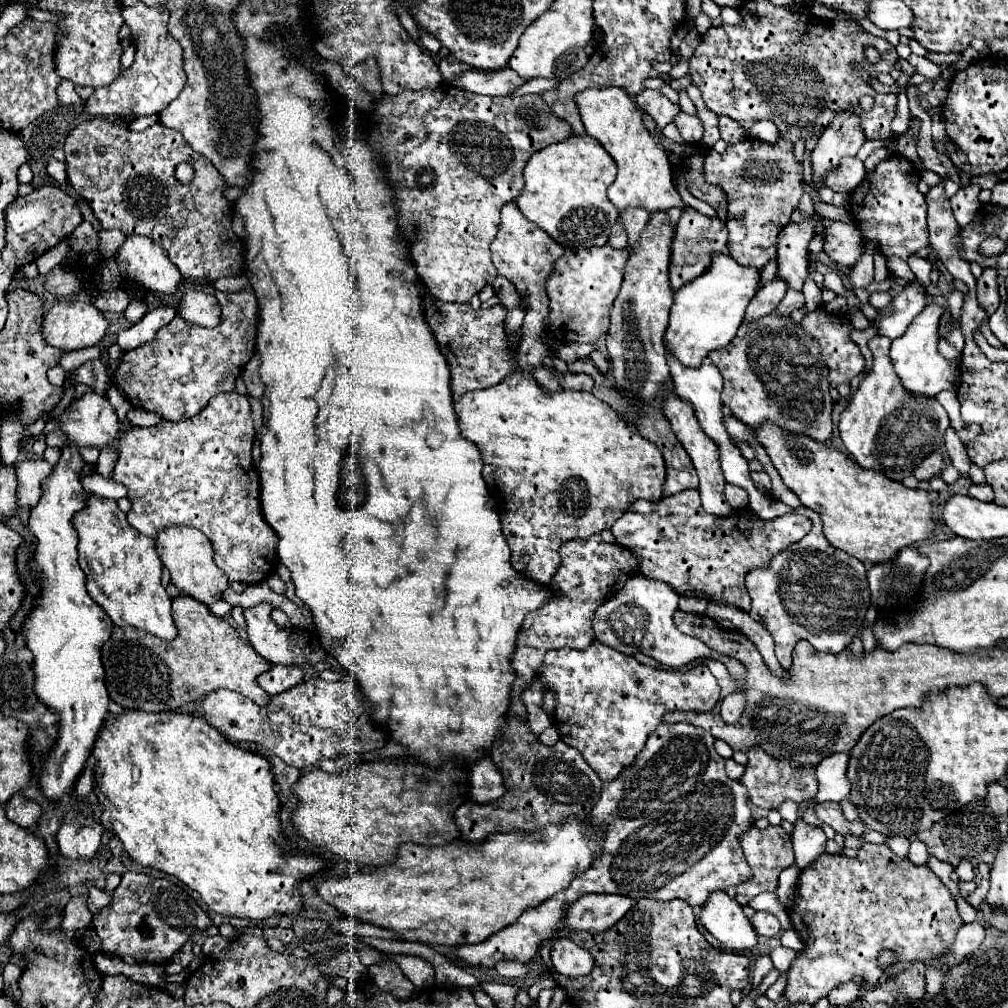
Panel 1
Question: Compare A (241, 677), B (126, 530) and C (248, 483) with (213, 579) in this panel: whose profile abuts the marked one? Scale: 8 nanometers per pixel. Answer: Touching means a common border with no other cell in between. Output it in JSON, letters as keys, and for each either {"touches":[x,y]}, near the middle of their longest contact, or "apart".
{"A":{"touches":[195,599]},"B":{"touches":[158,554]},"C":{"touches":[206,537]}}

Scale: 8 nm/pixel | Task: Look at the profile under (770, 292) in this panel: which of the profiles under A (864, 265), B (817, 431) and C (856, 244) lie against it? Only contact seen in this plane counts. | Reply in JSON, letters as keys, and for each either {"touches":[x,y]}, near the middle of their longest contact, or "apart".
{"A":"apart","B":{"touches":[759,317]},"C":"apart"}

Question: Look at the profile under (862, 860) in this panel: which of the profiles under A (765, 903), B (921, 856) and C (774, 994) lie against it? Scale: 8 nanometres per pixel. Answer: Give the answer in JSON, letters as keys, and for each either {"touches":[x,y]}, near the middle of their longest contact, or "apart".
{"A":{"touches":[790,919]},"B":{"touches":[914,864]},"C":{"touches":[786,983]}}

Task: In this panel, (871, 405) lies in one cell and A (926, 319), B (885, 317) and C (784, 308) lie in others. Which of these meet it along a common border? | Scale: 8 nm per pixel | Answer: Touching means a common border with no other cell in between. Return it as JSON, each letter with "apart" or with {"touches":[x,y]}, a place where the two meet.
{"A":{"touches":[899,379]},"B":{"touches":[884,335]},"C":"apart"}

